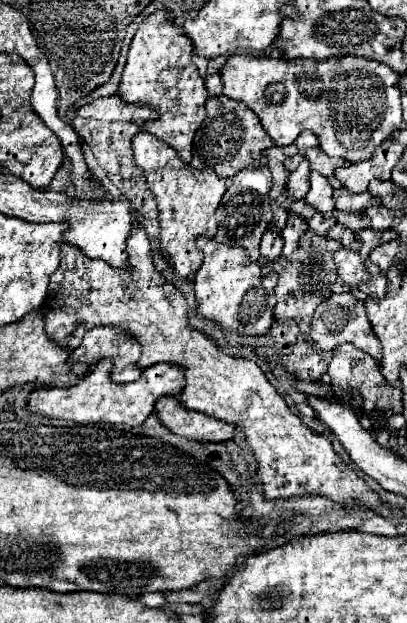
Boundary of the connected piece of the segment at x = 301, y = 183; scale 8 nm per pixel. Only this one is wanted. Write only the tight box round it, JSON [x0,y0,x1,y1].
[288,159,310,197]

